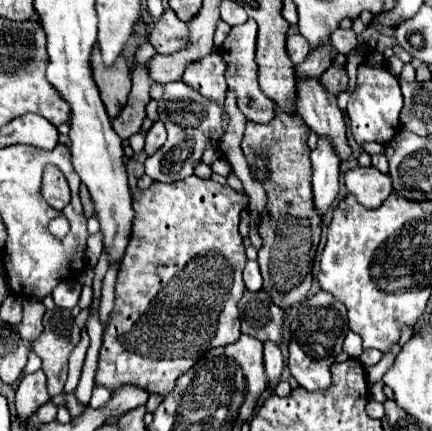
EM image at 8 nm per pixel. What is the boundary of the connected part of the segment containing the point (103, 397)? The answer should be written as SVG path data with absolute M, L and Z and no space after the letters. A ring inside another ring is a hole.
M96 385L96 387L94 387L94 391L92 391L92 401L90 401L90 407L98 409L98 407L106 405L106 403L110 401L110 395L112 395L112 393L108 393L108 389L104 389L104 385Z

